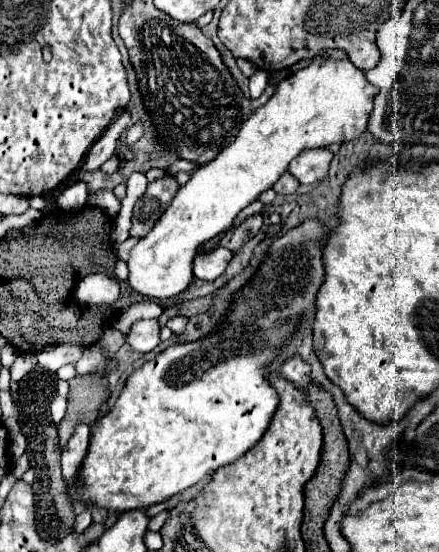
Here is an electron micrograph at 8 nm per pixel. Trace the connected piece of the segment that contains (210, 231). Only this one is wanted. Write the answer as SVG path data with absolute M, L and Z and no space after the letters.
M314 57L308 67L286 77L276 87L276 93L268 99L268 103L250 115L250 119L240 129L240 135L236 137L236 141L230 147L226 147L212 163L206 163L204 167L192 173L190 181L178 189L170 207L162 213L162 217L152 227L152 231L132 247L128 257L130 289L142 297L160 299L160 301L182 293L194 277L192 263L196 259L196 249L208 239L226 231L236 219L236 215L246 205L256 201L262 191L270 189L278 181L278 177L288 169L290 161L296 155L300 155L304 149L344 143L364 133L368 127L368 119L372 113L372 103L376 95L378 95L378 87L370 85L362 75L362 71L356 69L348 59Z

